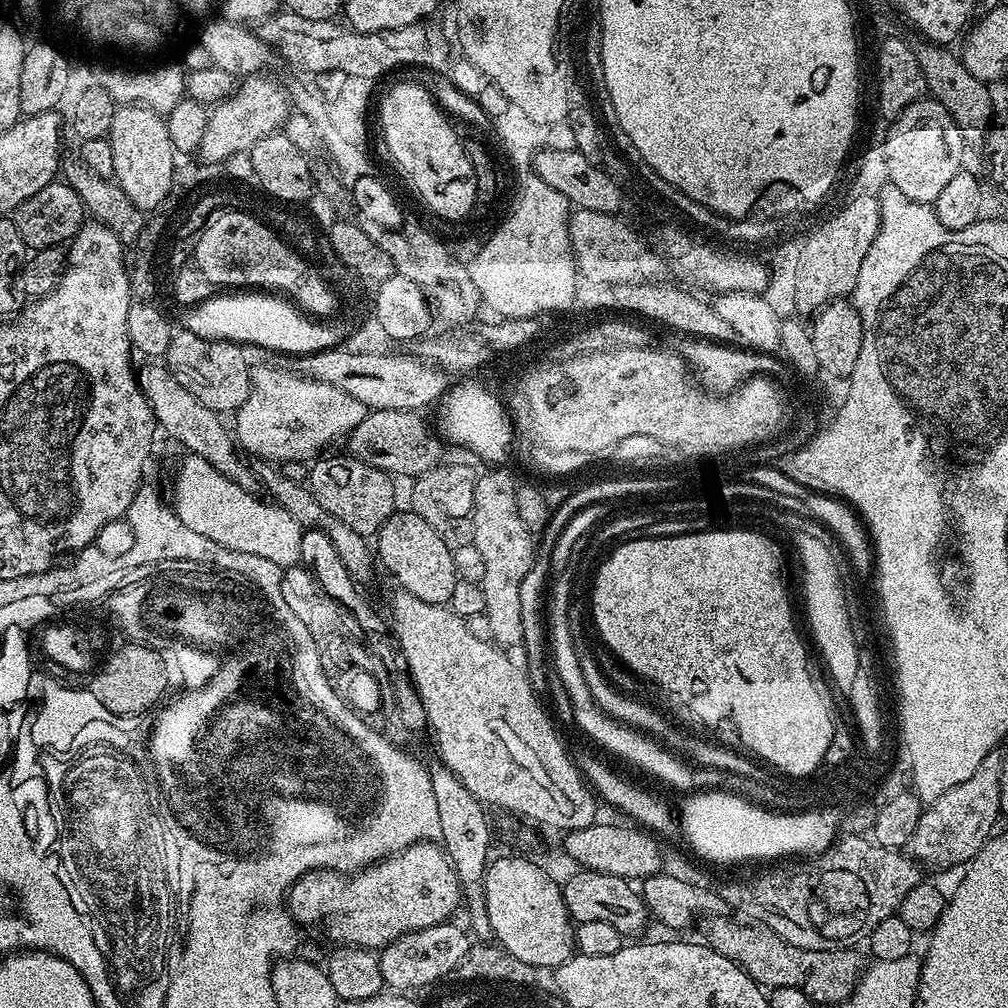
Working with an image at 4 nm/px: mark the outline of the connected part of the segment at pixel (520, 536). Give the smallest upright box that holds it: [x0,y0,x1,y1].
[472,470,537,646]

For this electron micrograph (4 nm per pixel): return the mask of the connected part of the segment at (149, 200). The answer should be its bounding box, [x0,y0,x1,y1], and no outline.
[108,105,177,212]

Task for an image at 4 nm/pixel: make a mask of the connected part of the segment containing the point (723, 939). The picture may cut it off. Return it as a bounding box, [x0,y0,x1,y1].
[703,915,866,1006]

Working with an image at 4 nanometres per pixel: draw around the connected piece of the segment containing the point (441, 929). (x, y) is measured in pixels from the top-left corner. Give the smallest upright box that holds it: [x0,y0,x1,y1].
[379,922,470,994]

